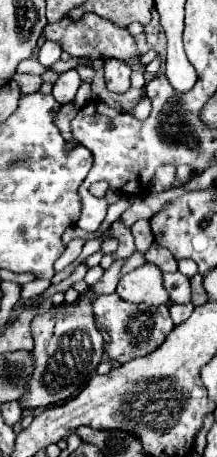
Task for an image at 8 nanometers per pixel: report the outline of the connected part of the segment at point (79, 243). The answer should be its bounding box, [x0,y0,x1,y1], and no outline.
[55,237,87,271]

